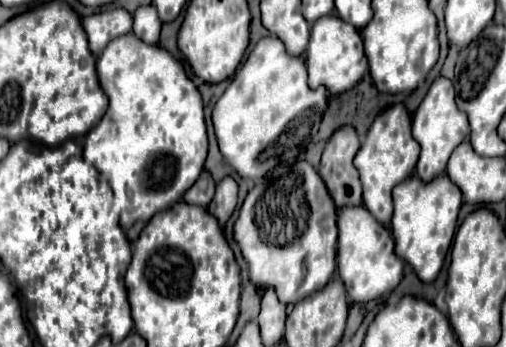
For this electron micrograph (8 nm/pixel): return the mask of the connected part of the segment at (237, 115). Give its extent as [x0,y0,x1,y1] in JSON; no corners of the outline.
[212,38,328,178]

